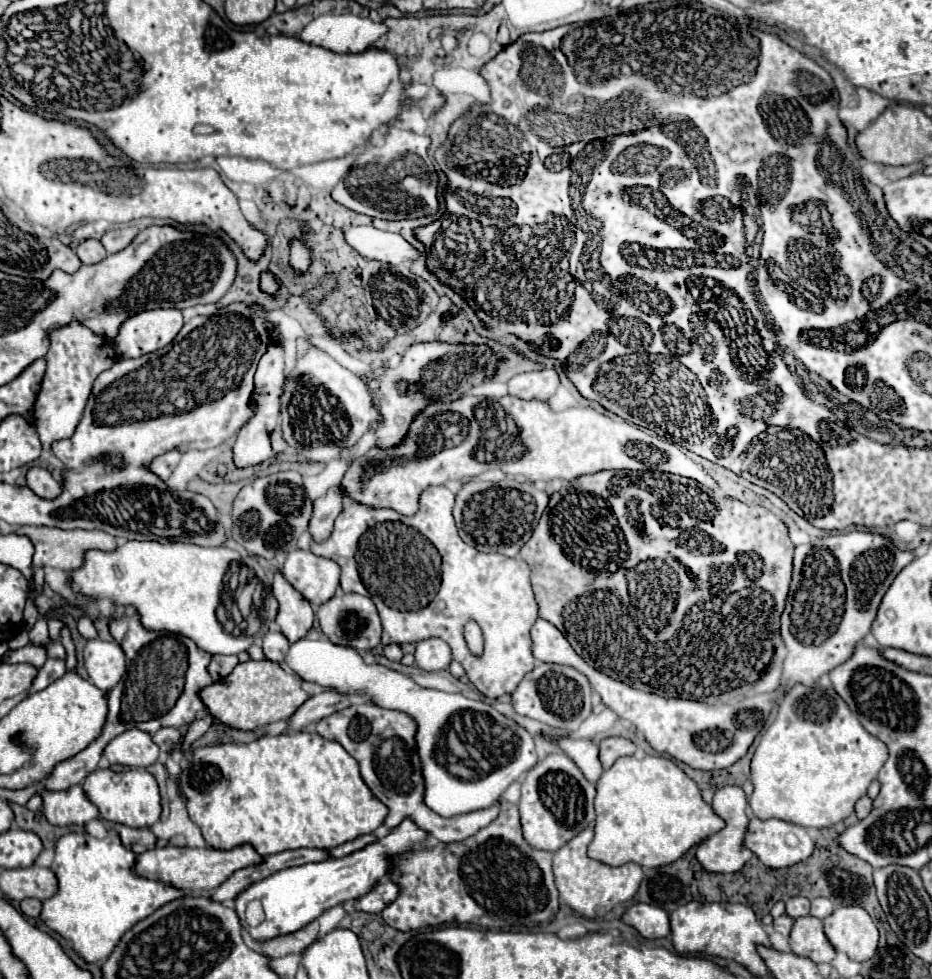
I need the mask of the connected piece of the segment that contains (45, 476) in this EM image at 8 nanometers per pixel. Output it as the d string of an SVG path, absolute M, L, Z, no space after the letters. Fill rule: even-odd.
M30 467L26 473L26 483L36 495L44 499L54 499L54 495L60 495L60 485L44 467Z

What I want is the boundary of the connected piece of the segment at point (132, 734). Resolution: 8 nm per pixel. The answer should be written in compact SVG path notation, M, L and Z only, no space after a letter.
M128 729L110 741L102 755L108 759L108 763L114 765L148 767L158 761L160 751L148 733L138 729Z

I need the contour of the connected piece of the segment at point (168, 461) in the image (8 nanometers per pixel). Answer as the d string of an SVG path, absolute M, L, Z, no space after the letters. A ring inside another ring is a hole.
M168 451L168 453L160 455L158 459L154 459L154 461L150 463L150 469L152 469L162 481L166 481L166 479L170 477L170 473L174 471L174 467L178 465L180 455L182 455L180 451Z

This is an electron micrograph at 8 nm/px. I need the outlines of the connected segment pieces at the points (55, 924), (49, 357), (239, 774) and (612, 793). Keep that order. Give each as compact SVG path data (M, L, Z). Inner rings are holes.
M110 831L106 839L94 839L88 833L70 833L56 843L56 859L50 869L58 877L58 893L42 903L40 919L52 931L70 939L88 963L104 961L130 927L168 901L182 897L182 891L176 887L134 875L130 871L134 859L136 855L118 843L116 831Z
M74 319L68 325L58 327L50 333L50 349L46 353L46 361L48 367L36 397L34 419L42 447L44 451L50 451L50 443L58 439L68 439L74 433L78 419L82 417L82 411L86 407L86 399L90 397L90 387L94 379L102 371L112 367L116 355L108 339L102 339Z
M306 731L276 737L264 735L248 745L226 743L194 749L192 767L180 775L180 789L186 797L188 815L200 827L206 843L222 851L242 845L252 845L258 855L302 847L330 849L372 833L388 815L388 807L360 777L356 759L340 743Z
M620 757L602 773L596 791L596 823L588 855L604 865L668 865L722 829L722 819L702 801L698 785L668 757Z

